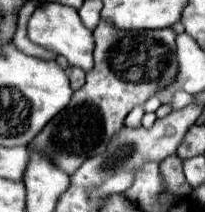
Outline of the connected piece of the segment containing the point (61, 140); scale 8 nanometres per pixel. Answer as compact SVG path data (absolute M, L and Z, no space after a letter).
M106 19L94 29L94 69L86 75L82 89L74 91L72 101L62 109L28 145L48 157L66 175L76 173L86 157L104 153L110 139L124 127L124 117L136 107L144 105L152 95L170 87L178 75L176 59L176 31L124 31Z

